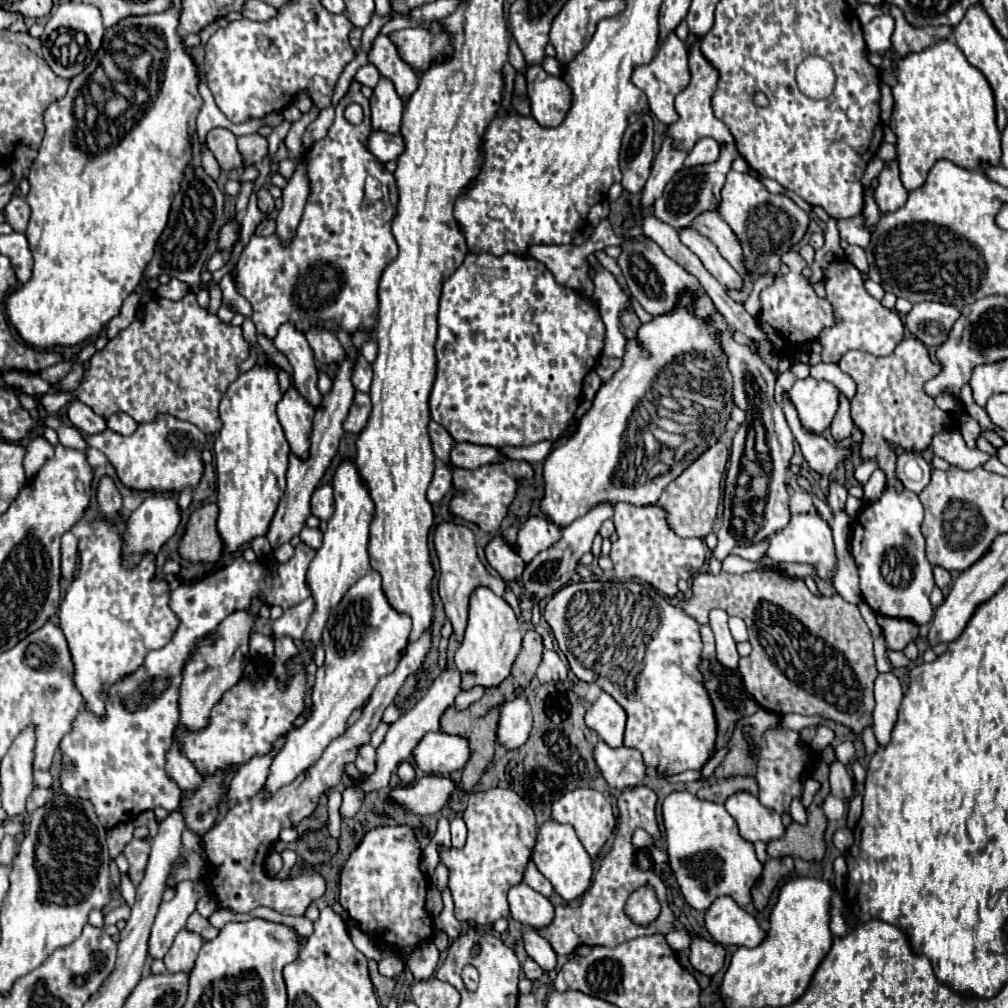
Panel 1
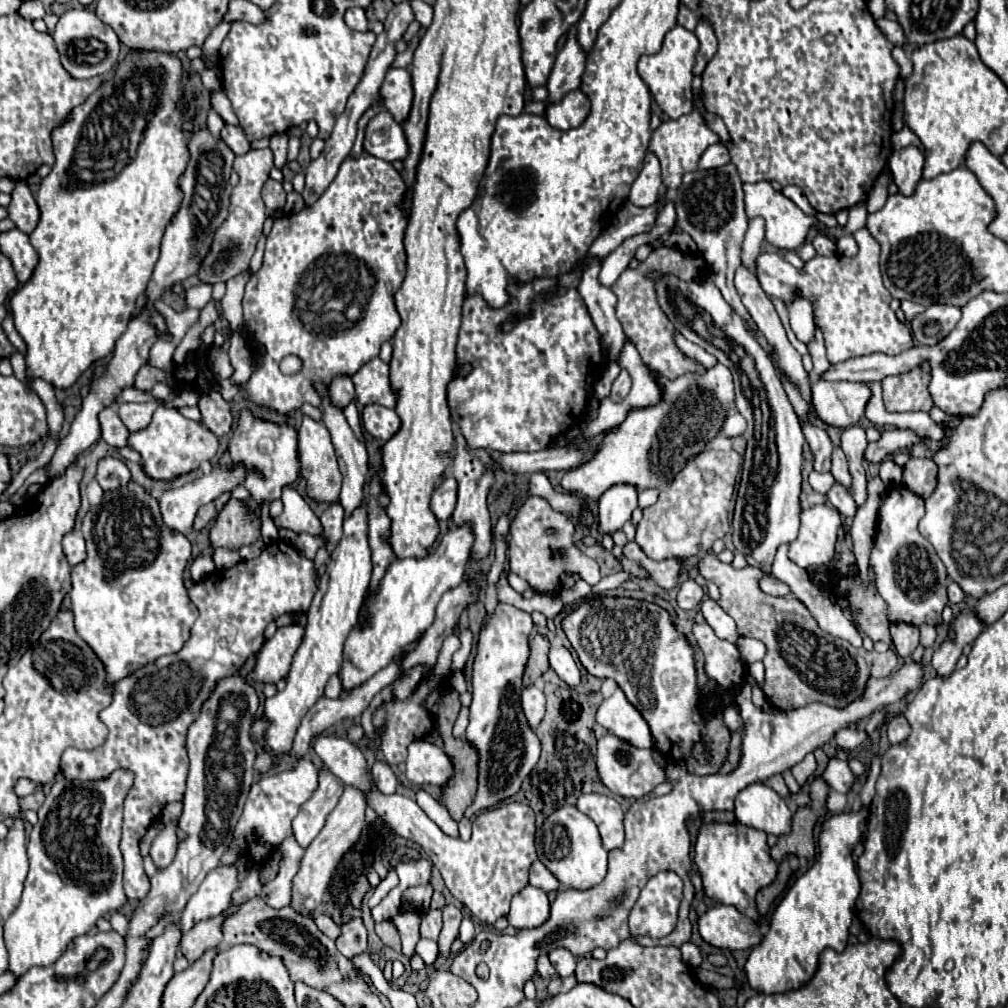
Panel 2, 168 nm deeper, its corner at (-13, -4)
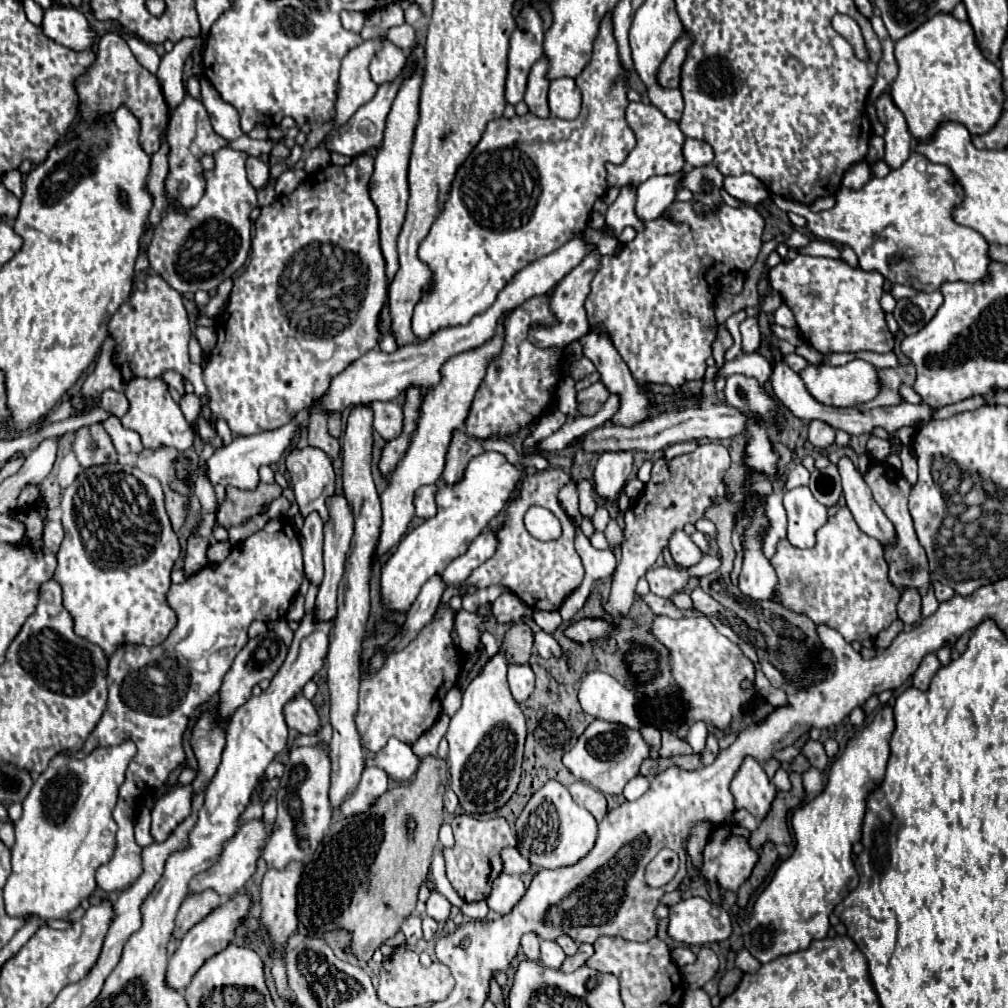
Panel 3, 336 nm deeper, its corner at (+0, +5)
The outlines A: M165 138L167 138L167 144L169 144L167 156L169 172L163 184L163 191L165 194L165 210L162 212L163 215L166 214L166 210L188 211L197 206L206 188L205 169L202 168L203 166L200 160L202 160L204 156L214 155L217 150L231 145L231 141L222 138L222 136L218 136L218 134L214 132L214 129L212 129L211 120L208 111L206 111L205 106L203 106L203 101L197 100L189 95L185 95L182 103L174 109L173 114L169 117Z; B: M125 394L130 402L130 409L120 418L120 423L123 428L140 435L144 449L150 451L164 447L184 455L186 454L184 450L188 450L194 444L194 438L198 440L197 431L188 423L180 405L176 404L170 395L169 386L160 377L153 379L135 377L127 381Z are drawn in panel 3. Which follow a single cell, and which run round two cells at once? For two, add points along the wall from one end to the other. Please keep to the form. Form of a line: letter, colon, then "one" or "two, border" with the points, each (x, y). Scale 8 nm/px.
A: one
B: one

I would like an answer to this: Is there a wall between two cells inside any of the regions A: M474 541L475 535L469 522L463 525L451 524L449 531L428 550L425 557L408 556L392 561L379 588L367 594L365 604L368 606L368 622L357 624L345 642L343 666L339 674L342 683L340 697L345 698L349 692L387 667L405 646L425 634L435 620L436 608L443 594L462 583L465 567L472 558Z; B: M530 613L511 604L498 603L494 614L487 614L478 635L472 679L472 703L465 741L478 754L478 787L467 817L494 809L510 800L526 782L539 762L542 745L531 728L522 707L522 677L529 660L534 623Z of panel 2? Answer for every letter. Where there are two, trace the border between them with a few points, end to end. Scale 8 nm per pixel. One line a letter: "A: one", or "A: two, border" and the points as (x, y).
A: one
B: one

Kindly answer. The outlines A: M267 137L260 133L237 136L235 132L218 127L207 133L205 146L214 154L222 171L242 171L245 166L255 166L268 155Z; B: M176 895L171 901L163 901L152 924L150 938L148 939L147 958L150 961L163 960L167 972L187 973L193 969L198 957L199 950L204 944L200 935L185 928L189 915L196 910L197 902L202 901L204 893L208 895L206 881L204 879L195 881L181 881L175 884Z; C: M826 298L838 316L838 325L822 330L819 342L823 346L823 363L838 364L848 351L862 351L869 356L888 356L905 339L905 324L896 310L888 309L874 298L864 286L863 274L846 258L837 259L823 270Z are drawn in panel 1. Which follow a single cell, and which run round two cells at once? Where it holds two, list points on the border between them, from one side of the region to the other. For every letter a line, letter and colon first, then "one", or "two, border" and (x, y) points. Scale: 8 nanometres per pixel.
A: two, border (237, 136), (237, 149), (245, 165)
B: two, border (184, 928), (173, 938), (172, 943), (163, 956), (163, 960)
C: one

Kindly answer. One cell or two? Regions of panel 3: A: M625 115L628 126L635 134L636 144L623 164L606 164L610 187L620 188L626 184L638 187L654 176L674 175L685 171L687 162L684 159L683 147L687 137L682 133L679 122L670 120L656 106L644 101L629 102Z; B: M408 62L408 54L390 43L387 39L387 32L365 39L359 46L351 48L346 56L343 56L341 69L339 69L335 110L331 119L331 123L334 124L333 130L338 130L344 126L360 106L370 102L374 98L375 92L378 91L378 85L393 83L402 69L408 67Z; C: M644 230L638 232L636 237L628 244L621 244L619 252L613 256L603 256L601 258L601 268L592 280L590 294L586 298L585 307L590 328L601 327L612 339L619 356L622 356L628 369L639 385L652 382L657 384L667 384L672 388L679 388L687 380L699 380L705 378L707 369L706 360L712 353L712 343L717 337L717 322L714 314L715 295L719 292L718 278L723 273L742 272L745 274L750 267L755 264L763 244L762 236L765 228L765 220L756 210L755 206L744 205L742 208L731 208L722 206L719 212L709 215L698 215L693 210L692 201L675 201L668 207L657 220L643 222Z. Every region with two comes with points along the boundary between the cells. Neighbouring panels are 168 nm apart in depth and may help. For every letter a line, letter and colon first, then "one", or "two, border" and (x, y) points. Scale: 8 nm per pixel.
A: one
B: two, border (386, 38), (368, 66), (369, 76), (377, 85)
C: one

